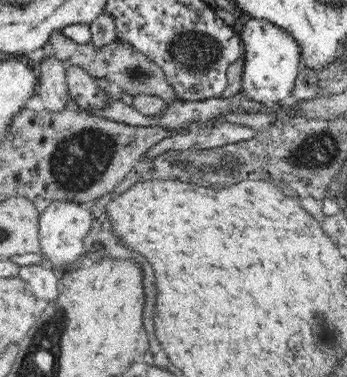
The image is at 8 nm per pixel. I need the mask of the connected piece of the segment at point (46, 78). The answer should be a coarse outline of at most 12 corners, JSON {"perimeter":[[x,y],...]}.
{"perimeter":[[44,48],[38,90],[44,108],[63,110],[65,66]]}

